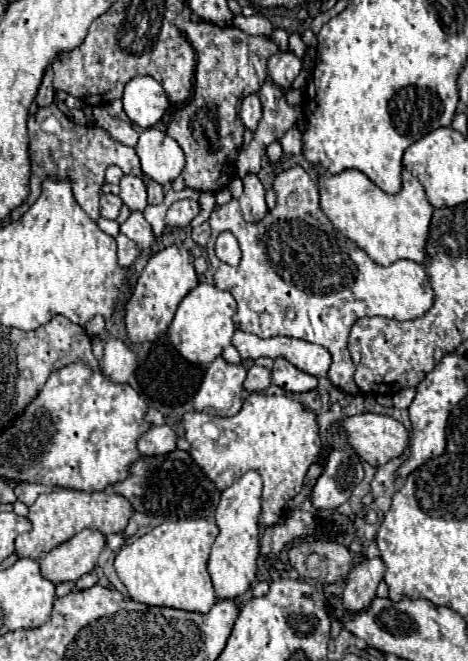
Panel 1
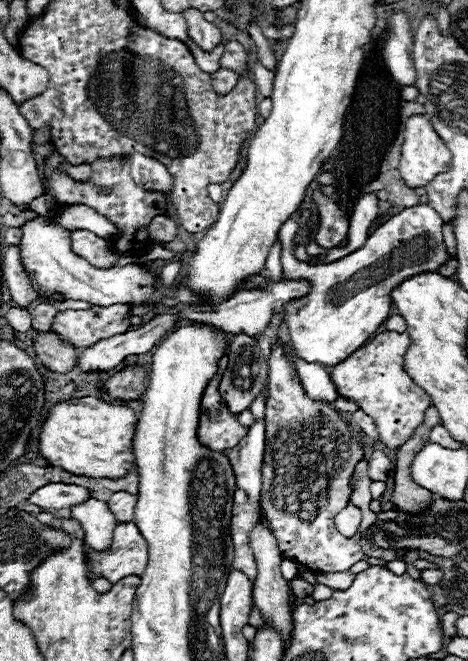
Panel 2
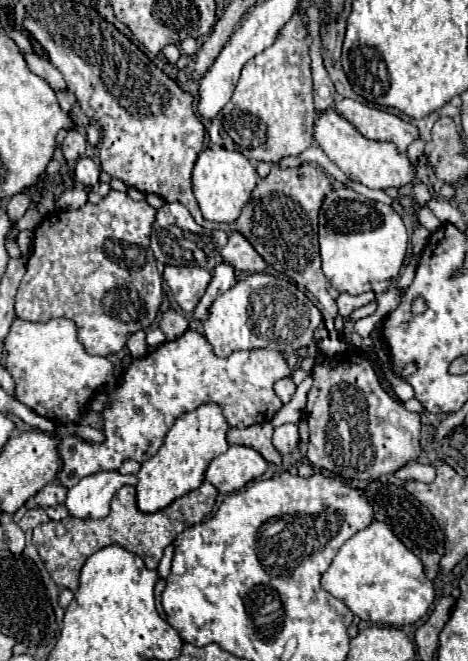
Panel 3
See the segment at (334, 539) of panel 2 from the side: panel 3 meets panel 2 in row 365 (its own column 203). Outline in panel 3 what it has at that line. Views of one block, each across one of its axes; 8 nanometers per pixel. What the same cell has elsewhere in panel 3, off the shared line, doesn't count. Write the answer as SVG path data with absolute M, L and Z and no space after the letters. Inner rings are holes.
M166 266L164 268L164 280L174 294L178 306L184 312L192 312L202 298L208 282L212 280L212 274L204 268L178 268L178 266Z

